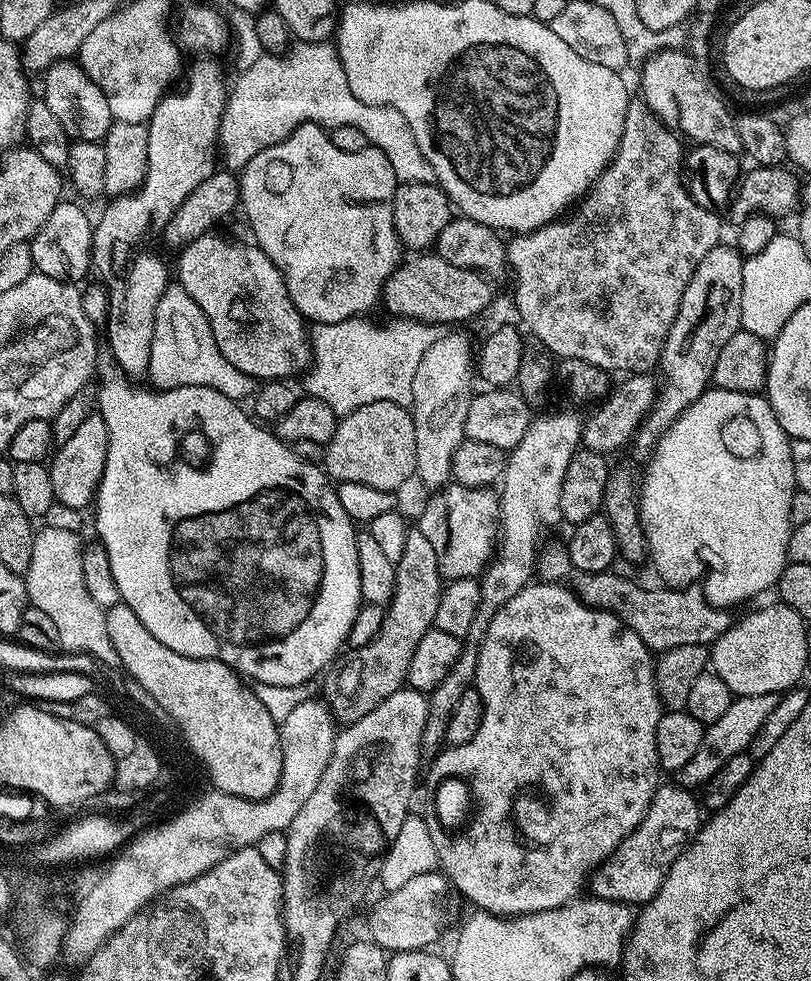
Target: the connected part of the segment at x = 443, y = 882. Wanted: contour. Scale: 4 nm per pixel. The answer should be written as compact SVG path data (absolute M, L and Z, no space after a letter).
M440 870L418 874L418 878L410 878L406 886L398 886L398 890L393 892L384 892L368 916L368 928L372 931L369 932L370 939L389 954L418 952L432 946L444 928L444 899L448 892L448 878Z

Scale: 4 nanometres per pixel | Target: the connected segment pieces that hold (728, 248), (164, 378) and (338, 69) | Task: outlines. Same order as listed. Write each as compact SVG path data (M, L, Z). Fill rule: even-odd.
M727 242L716 244L714 250L710 250L702 262L698 262L698 270L694 270L694 278L690 278L686 294L682 294L678 314L662 346L658 372L664 375L664 382L662 378L656 401L635 435L634 447L637 448L636 456L640 462L647 461L665 430L708 391L718 354L722 354L722 346L726 346L726 342L730 342L730 338L741 331L744 262L745 257L739 249Z
M178 282L169 283L158 302L147 379L156 380L155 387L160 390L206 386L237 402L247 401L258 387L257 381L251 376L242 374L242 370L230 366L230 362L222 358L222 350L218 350L214 342L206 314L202 314L198 302L194 302L194 298L190 298L190 294L186 294L186 290Z
M306 42L293 43L283 54L260 54L260 57L237 78L231 81L228 93L228 105L220 119L220 138L218 141L219 155L227 171L237 174L243 172L244 167L254 158L254 154L262 154L270 146L282 142L298 126L303 124L318 124L325 130L338 126L355 126L366 134L369 145L382 154L386 154L390 166L394 166L394 174L400 184L436 184L434 166L426 162L426 154L422 154L420 144L410 130L410 122L402 118L402 114L389 105L370 106L362 102L362 98L354 98L354 90L350 90L350 82L346 82L346 70L342 70L340 53L336 51L335 43Z

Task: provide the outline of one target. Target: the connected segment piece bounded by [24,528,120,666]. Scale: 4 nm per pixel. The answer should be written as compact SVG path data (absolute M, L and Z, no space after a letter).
M44 528L32 538L30 566L24 576L31 603L38 610L50 614L58 629L58 645L66 652L87 652L104 666L120 664L106 630L105 609L90 598L82 578L82 540L68 528Z

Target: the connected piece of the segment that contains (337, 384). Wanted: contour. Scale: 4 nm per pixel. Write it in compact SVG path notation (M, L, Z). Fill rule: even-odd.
M352 317L342 322L315 324L310 330L313 361L305 375L304 388L309 395L326 402L338 418L372 402L388 401L409 407L420 362L442 335L437 325L416 320L402 318L384 328L367 320Z

